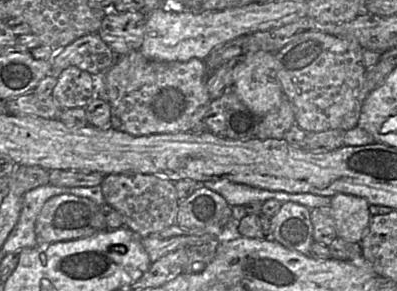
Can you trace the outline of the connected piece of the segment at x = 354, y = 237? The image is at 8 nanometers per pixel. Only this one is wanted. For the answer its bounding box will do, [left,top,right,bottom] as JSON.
[330,193,370,243]

